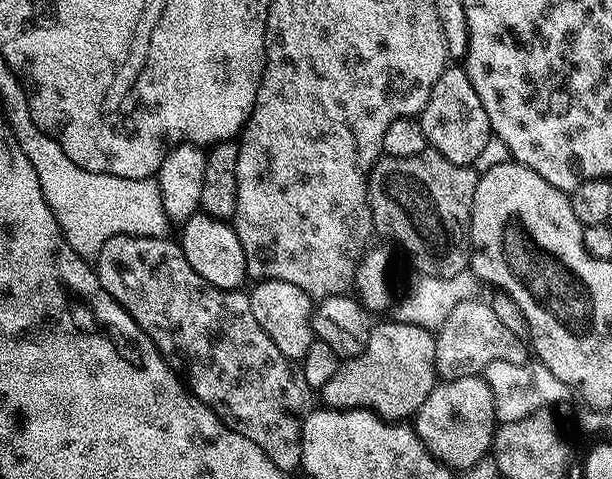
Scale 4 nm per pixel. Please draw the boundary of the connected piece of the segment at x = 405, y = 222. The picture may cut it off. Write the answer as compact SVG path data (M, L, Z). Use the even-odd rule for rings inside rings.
M428 147L416 157L380 156L371 170L371 220L403 243L422 276L447 277L468 272L473 254L471 208L479 173L472 166L449 163Z

